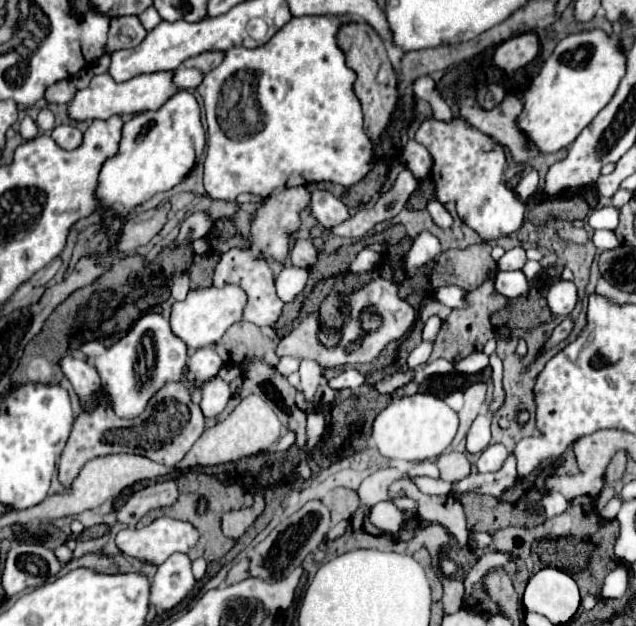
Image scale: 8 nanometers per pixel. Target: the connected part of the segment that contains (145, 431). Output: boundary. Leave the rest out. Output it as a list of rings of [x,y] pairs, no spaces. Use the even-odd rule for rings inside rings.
[[[169,382],[169,386],[163,386],[155,396],[153,402],[149,402],[145,414],[141,418],[133,420],[121,420],[113,414],[109,402],[105,402],[105,394],[97,398],[97,408],[89,414],[81,414],[71,430],[71,436],[67,440],[67,446],[59,458],[59,482],[63,484],[65,490],[71,488],[73,480],[81,472],[83,464],[89,462],[91,458],[107,456],[107,454],[141,454],[147,456],[159,464],[165,466],[177,466],[179,460],[191,450],[195,440],[203,434],[205,430],[205,416],[199,406],[191,402],[191,396],[187,388],[181,382]],[[121,442],[129,442],[121,444]]]

